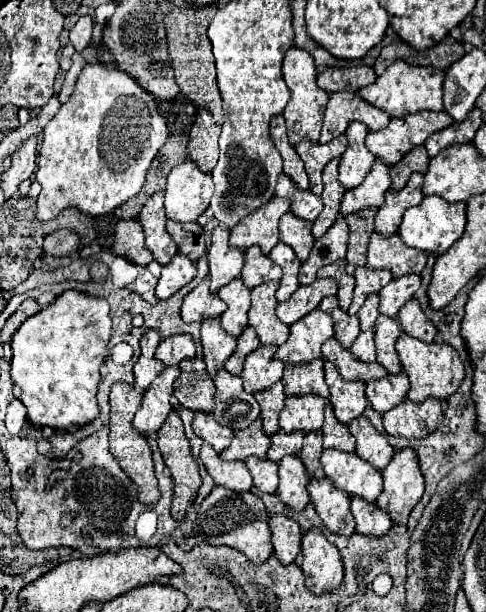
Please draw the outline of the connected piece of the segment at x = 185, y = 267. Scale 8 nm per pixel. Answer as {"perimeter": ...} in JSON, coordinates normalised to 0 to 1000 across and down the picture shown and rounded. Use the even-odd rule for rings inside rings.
{"perimeter":[[[360,415],[360,422],[335,435],[331,454],[323,461],[323,487],[340,490],[356,484],[368,471],[389,464],[405,448],[401,431],[389,422],[377,422],[377,415]]]}

